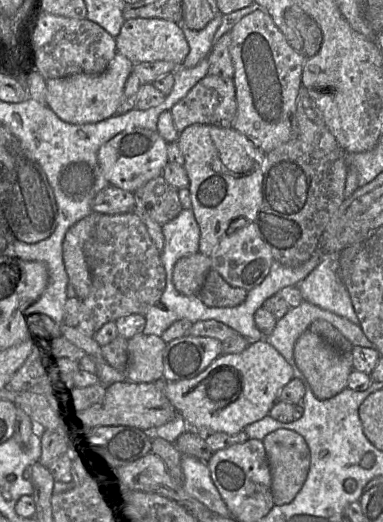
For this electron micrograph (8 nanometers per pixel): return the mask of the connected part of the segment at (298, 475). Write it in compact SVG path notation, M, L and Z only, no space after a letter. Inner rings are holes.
M286 428L267 434L262 440L269 461L275 505L291 503L301 490L310 467L305 439Z

